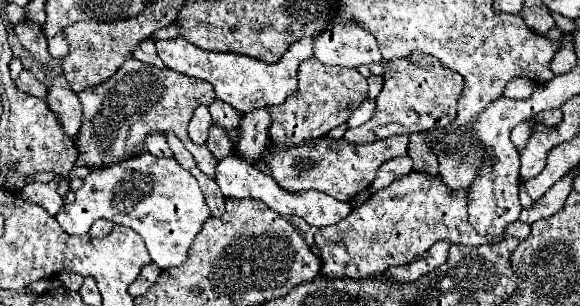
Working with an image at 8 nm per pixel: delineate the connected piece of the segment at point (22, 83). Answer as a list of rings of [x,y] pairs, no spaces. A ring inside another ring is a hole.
[[[21,72],[19,74],[19,78],[17,78],[17,88],[19,90],[25,90],[27,94],[31,94],[31,96],[37,96],[37,98],[41,98],[41,100],[47,100],[47,88],[39,82],[39,80],[35,80],[29,72]]]

